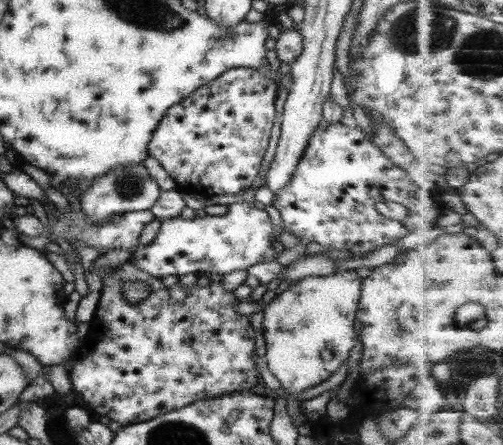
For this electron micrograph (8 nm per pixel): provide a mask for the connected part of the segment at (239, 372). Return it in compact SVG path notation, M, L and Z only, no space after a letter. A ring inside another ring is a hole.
M130 263L112 269L105 277L101 297L97 301L93 317L89 321L89 332L67 363L71 391L79 393L81 399L97 415L105 415L122 426L147 421L162 413L184 408L194 401L219 397L237 390L253 391L251 387L260 382L259 372L251 355L255 355L254 332L250 316L239 315L234 306L239 303L233 291L226 292L220 281L208 286L181 286L173 284L164 288L161 279L151 277ZM122 281L142 281L148 287L149 295L139 303L127 303L121 297Z

